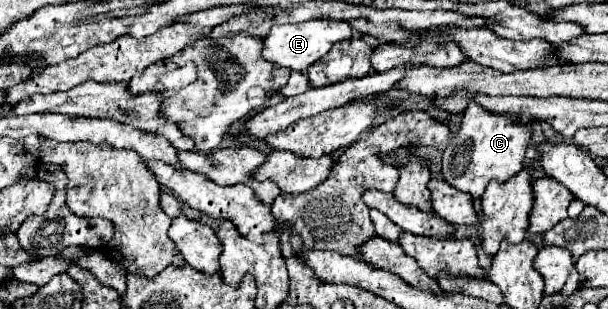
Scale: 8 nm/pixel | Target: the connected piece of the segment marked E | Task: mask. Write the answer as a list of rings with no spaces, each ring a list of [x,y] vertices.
[[[318,18],[318,20],[298,22],[298,24],[282,24],[282,26],[274,26],[270,30],[270,36],[266,36],[264,58],[276,66],[286,66],[290,70],[302,72],[308,66],[312,66],[316,60],[320,60],[336,42],[350,40],[352,36],[354,36],[354,28],[346,20]]]

